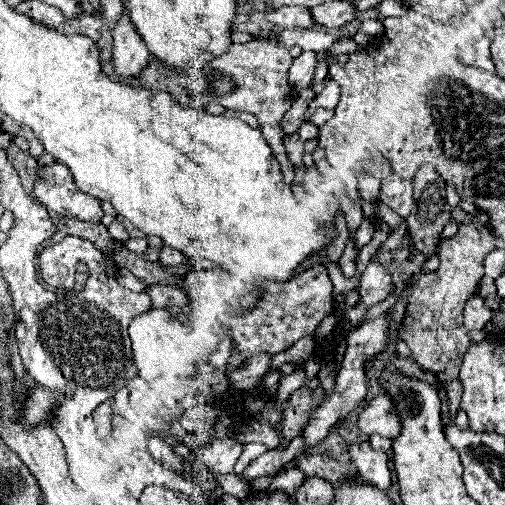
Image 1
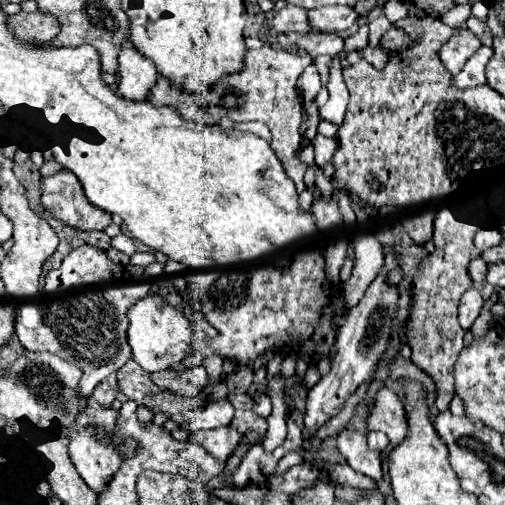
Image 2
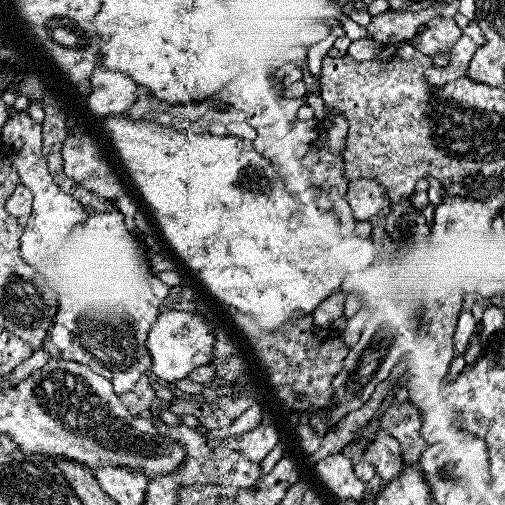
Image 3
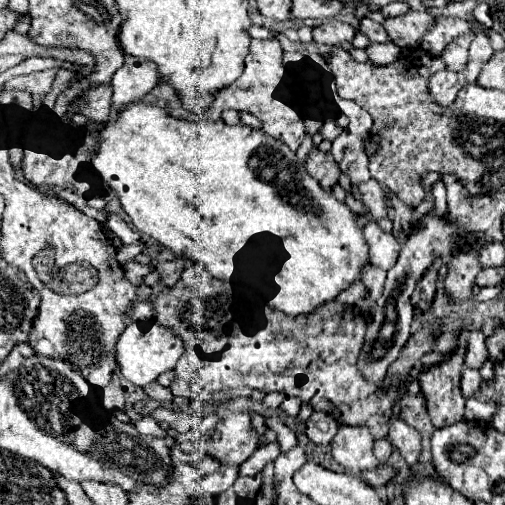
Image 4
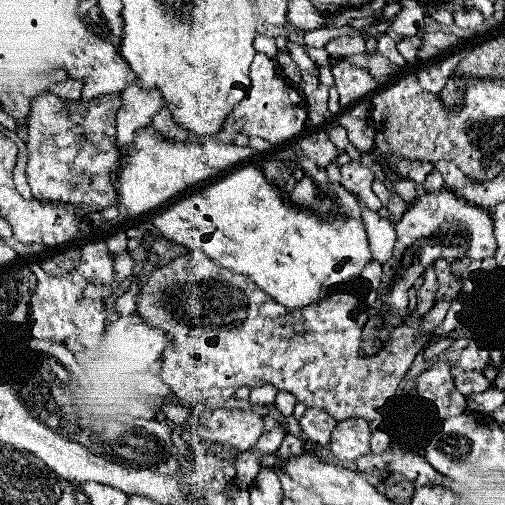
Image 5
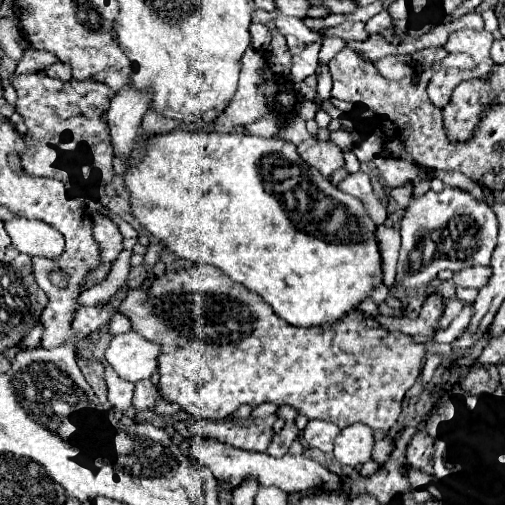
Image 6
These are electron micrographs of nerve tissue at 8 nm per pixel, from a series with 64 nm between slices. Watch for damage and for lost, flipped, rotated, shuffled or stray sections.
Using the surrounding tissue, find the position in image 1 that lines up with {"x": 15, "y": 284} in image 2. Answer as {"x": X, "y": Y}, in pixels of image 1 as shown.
{"x": 6, "y": 268}

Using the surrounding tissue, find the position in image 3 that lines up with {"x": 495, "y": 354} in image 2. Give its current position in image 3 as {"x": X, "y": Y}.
{"x": 485, "y": 365}

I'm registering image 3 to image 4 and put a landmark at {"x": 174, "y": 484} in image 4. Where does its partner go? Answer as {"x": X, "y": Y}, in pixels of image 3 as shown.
{"x": 201, "y": 479}

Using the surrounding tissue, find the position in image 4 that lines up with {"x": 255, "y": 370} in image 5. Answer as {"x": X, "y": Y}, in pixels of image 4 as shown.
{"x": 259, "y": 381}

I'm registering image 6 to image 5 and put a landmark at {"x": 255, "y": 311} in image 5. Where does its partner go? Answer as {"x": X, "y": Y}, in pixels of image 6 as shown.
{"x": 261, "y": 324}

